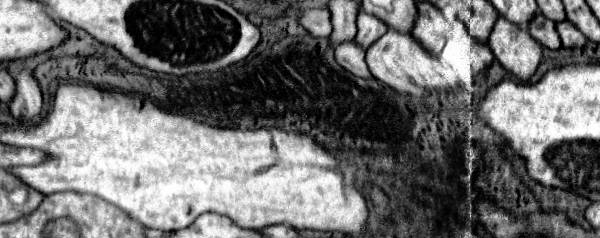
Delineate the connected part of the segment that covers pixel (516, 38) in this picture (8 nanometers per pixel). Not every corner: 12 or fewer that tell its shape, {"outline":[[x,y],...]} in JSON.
{"outline":[[496,22],[488,46],[524,82],[536,74],[542,46],[518,24]]}

